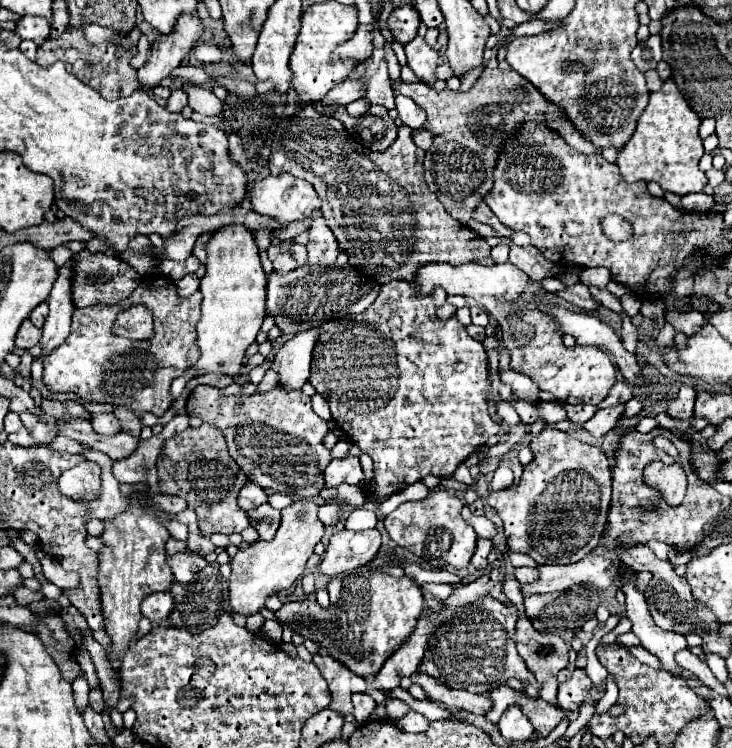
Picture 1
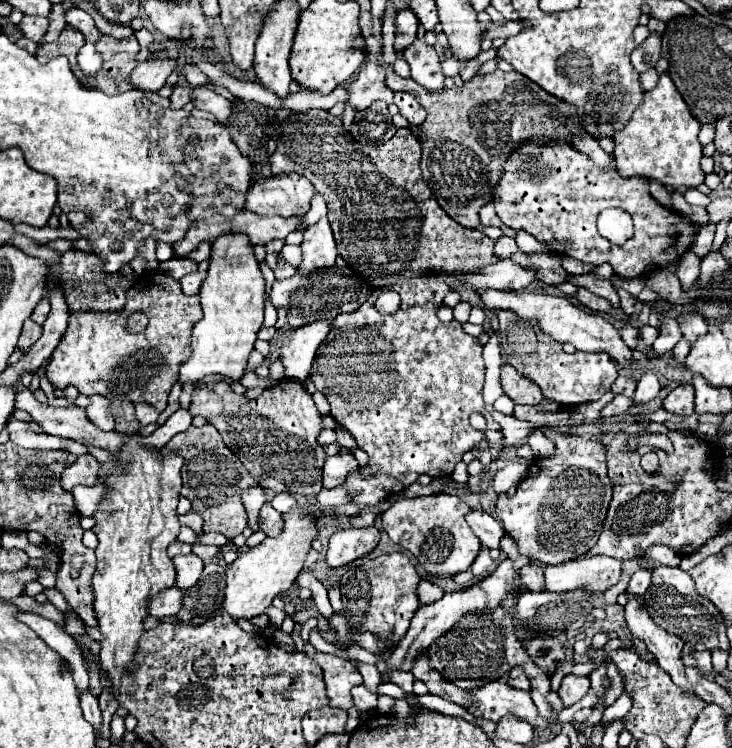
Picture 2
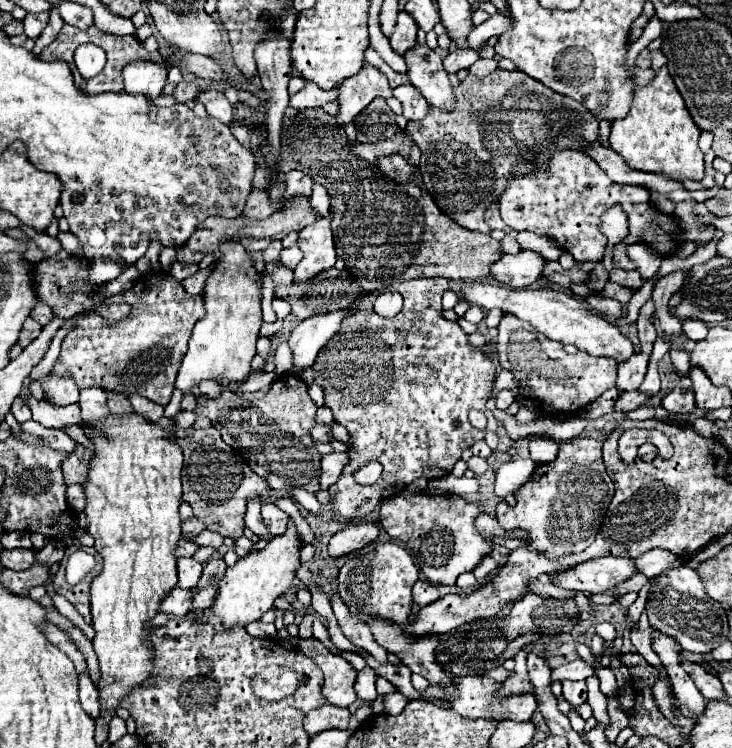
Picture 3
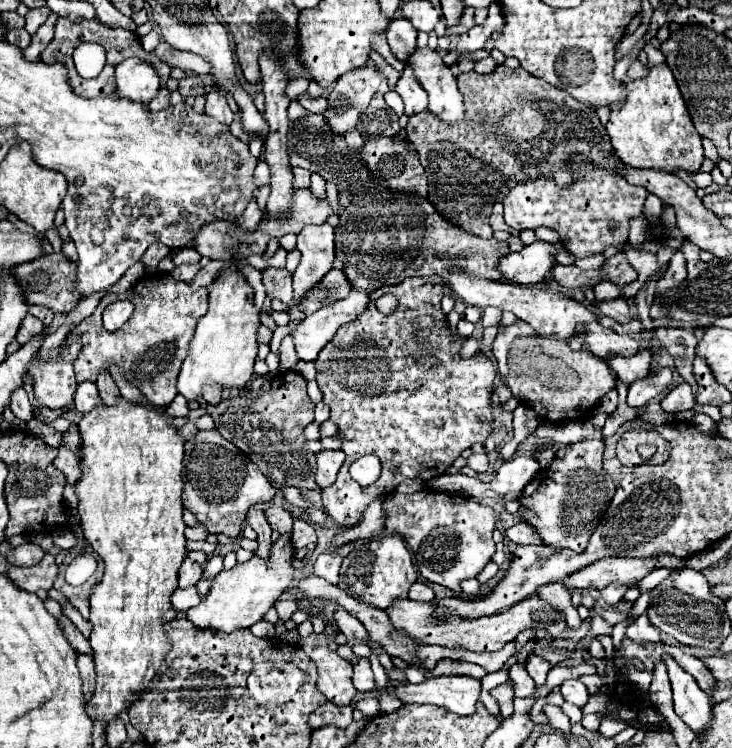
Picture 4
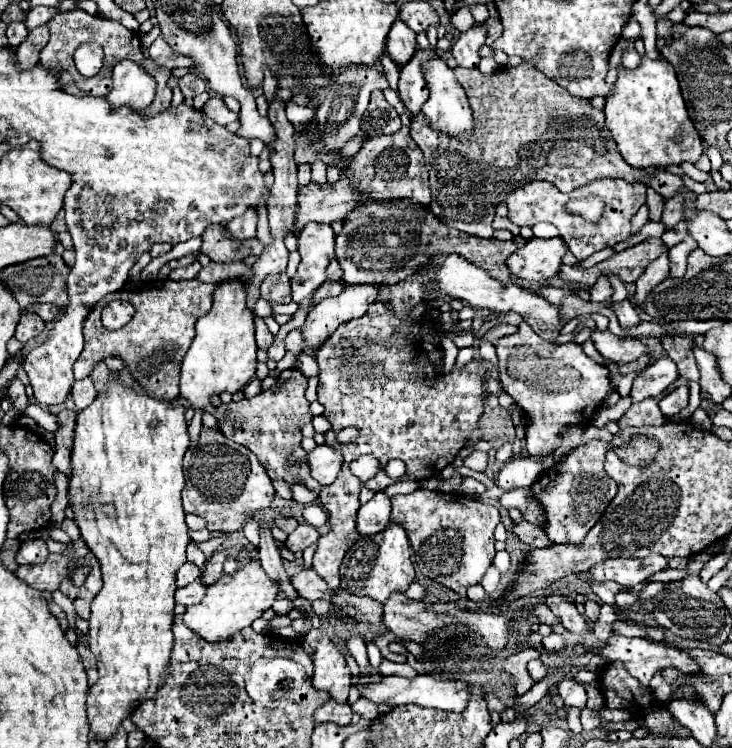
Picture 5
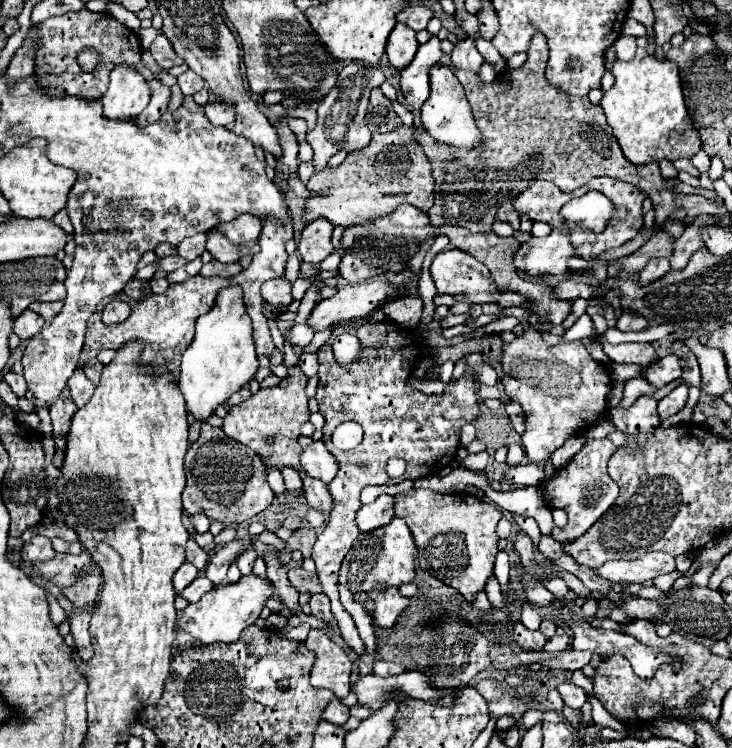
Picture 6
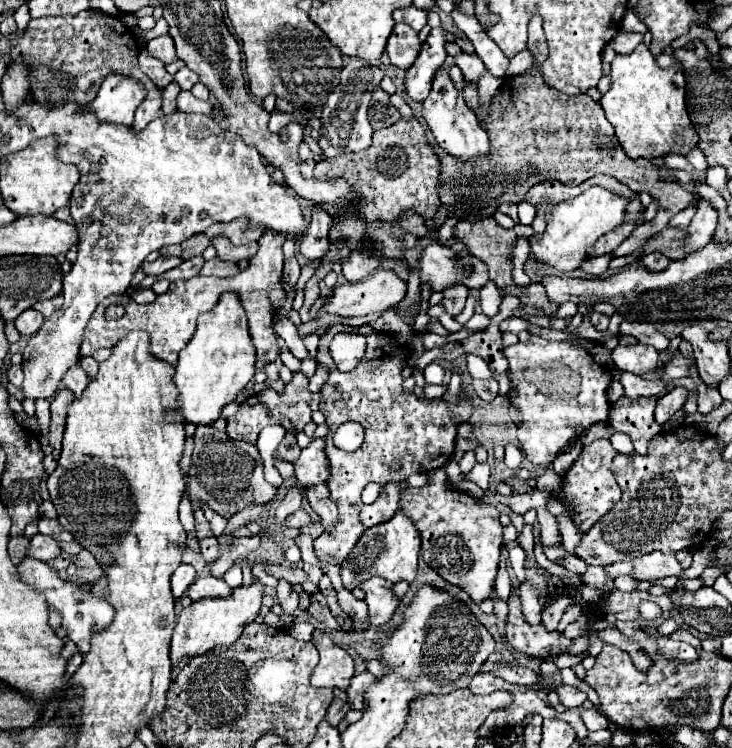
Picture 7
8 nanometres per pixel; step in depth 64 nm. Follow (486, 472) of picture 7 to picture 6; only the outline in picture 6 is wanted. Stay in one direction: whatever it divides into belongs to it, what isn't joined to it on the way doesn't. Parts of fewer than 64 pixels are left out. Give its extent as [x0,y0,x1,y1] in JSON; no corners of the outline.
[414,468,492,492]

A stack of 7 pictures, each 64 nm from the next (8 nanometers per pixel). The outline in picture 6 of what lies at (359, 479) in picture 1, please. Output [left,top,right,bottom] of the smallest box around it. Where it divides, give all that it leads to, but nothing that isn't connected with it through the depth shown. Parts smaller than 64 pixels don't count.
[300,442,338,484]

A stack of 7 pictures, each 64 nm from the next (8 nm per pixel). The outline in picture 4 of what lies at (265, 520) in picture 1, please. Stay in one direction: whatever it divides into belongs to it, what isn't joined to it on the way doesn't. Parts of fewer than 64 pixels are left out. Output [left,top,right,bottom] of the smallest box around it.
[264,506,292,534]

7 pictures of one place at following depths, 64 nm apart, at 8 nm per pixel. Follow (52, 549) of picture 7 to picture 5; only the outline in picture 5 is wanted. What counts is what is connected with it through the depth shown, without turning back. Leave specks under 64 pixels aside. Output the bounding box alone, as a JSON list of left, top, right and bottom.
[16,540,48,564]

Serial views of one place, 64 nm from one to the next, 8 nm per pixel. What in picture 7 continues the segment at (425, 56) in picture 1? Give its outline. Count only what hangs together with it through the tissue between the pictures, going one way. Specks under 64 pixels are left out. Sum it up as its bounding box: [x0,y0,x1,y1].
[422,70,490,160]

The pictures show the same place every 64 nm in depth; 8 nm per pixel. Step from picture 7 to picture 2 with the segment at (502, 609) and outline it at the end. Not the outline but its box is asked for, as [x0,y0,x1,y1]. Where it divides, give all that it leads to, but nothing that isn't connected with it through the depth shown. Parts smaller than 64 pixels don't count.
[472,546,494,576]

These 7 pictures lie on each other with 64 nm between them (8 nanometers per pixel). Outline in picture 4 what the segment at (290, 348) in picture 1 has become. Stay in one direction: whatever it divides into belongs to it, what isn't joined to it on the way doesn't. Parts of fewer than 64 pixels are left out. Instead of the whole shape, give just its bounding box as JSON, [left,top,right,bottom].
[292,288,368,362]

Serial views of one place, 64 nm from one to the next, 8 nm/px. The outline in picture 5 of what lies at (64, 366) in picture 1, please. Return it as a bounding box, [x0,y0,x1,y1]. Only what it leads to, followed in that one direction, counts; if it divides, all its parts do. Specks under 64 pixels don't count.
[74,278,216,400]

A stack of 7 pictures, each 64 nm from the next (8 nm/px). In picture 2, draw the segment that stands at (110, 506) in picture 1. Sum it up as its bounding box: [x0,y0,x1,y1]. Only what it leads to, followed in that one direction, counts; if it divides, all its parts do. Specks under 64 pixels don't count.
[61,438,108,516]

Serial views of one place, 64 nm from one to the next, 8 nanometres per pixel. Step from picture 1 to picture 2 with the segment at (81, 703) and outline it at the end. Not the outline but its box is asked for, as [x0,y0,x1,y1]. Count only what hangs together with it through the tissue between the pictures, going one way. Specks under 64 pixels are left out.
[18,612,88,694]

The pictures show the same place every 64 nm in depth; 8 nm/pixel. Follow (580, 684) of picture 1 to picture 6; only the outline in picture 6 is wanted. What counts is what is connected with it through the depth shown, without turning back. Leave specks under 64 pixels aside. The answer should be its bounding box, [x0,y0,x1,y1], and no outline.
[558,682,588,708]

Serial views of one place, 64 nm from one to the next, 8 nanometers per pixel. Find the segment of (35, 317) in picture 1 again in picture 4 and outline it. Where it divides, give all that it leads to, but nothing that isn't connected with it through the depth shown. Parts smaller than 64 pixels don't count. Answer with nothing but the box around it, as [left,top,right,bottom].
[30,306,54,326]

